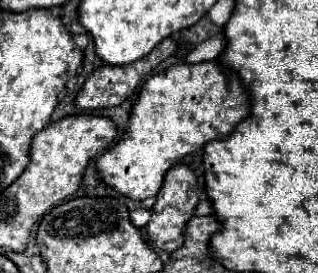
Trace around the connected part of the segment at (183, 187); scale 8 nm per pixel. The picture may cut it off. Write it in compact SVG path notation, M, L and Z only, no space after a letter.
M175 164L163 180L163 186L157 194L157 202L151 210L151 220L147 224L147 234L149 238L157 244L157 248L173 252L177 248L181 248L183 240L185 240L185 226L189 222L189 218L193 216L199 200L201 200L203 188L199 186L199 178L195 174L195 170L191 170L185 164Z

